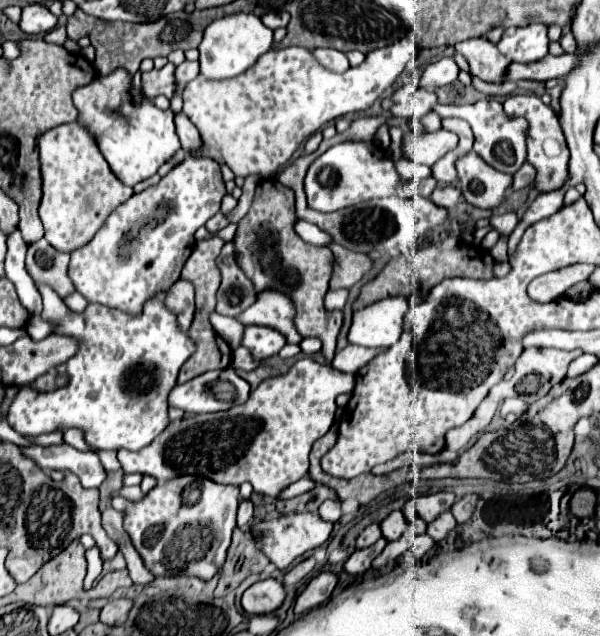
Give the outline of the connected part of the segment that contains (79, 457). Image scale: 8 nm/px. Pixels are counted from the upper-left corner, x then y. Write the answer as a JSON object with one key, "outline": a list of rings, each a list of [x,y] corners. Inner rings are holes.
{"outline":[[[58,444],[58,446],[32,446],[32,448],[20,448],[22,454],[30,456],[42,470],[62,470],[62,472],[72,472],[74,476],[80,478],[84,488],[98,488],[106,472],[100,464],[98,454],[90,450],[76,450],[68,444]]]}

